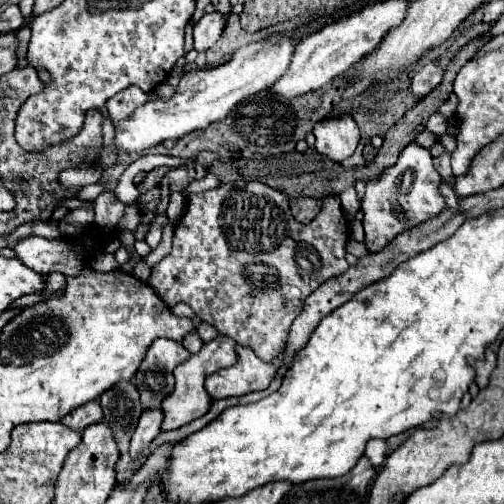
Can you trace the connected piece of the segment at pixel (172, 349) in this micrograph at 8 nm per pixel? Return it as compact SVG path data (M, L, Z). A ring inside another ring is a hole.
M156 339L148 347L132 379L140 391L144 409L160 409L162 399L174 389L174 369L188 357L190 351L182 343L174 343L172 339Z

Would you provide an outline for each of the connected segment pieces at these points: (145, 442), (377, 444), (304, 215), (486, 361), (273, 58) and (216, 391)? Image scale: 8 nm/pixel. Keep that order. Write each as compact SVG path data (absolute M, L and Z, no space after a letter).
M144 411L142 413L138 427L132 435L132 443L130 443L132 455L136 455L140 449L150 445L150 441L160 433L160 425L162 425L162 411Z
M372 439L372 441L366 445L366 457L368 457L376 467L380 467L380 465L384 463L386 447L388 447L386 441L382 441L382 439Z
M296 197L290 199L290 209L300 223L308 223L318 213L320 203L322 203L320 199L312 199L312 197Z
M486 349L484 359L472 359L470 365L472 365L474 371L476 371L476 379L474 379L474 381L476 381L476 385L482 389L482 387L488 385L490 373L492 373L494 367L496 367L496 353L494 353L492 349Z
M270 37L240 47L232 59L212 69L196 69L182 77L176 95L170 99L148 101L138 107L126 121L116 123L114 145L118 151L144 151L168 139L176 141L196 129L206 129L214 121L222 121L234 105L272 87L290 67L296 43L286 37Z
M238 345L238 363L210 375L206 379L206 391L212 399L242 397L252 391L262 391L276 377L284 352L285 348L278 357L274 357L274 361L266 363L258 359L258 355L254 355L254 351L248 347Z

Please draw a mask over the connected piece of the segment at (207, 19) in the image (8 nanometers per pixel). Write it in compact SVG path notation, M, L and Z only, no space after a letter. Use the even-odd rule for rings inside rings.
M206 13L194 25L194 49L198 53L200 51L208 51L222 37L222 29L224 29L222 15L218 15L218 13Z

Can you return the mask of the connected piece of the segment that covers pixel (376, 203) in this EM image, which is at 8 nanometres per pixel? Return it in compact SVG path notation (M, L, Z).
M418 143L406 145L396 165L384 169L366 185L366 195L362 199L366 249L370 253L380 251L382 247L386 247L386 243L390 243L390 239L394 239L394 235L400 235L402 231L408 231L410 227L416 227L418 223L440 215L446 209L444 197L440 193L440 181L442 177L432 165L430 151L420 147Z

